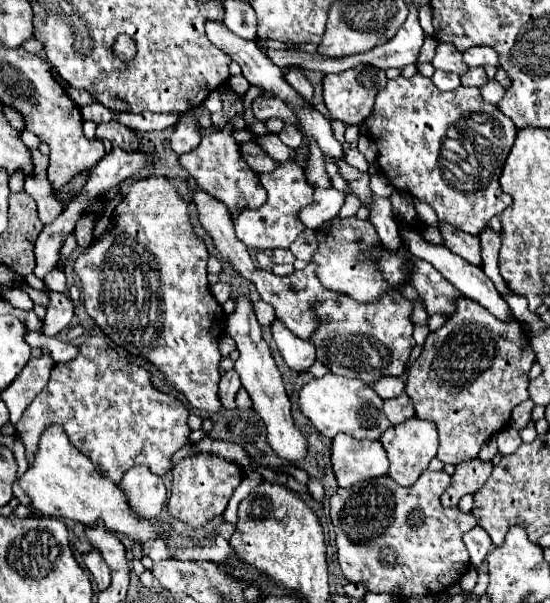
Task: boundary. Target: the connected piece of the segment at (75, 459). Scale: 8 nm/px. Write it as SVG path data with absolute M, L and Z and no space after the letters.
M57 425L45 427L45 433L39 435L35 459L29 465L29 469L21 475L19 487L31 499L31 507L37 509L41 515L73 519L85 525L95 525L95 521L101 519L109 531L125 533L139 543L145 543L147 539L153 539L153 537L163 539L169 529L167 525L151 523L147 519L137 517L127 507L127 499L119 491L117 483L103 477L93 467L93 463L69 443L63 427L57 427Z

